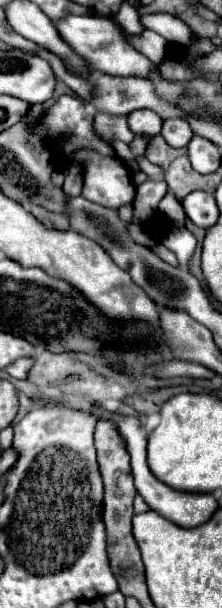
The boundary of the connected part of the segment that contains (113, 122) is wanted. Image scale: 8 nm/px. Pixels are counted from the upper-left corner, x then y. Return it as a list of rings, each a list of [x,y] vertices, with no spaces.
[[[98,112],[94,116],[94,124],[96,124],[96,132],[100,132],[100,136],[104,136],[108,142],[112,142],[112,138],[118,138],[130,144],[134,138],[132,130],[126,124],[126,116],[110,116],[110,114]]]

